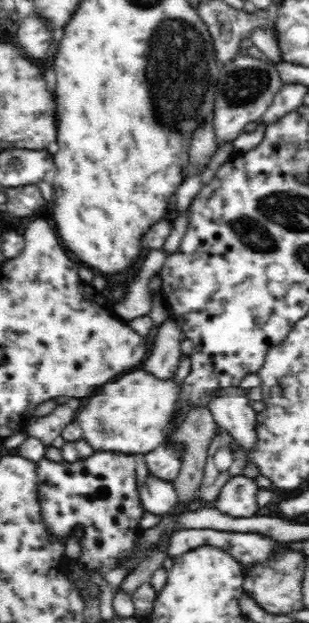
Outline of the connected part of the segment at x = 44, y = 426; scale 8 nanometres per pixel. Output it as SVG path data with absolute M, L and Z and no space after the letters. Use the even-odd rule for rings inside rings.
M71 398L64 404L57 405L55 410L44 417L33 416L33 422L28 422L24 432L26 436L33 436L39 439L44 445L49 446L61 436L61 432L73 420L76 421L77 410L81 408L82 399Z

